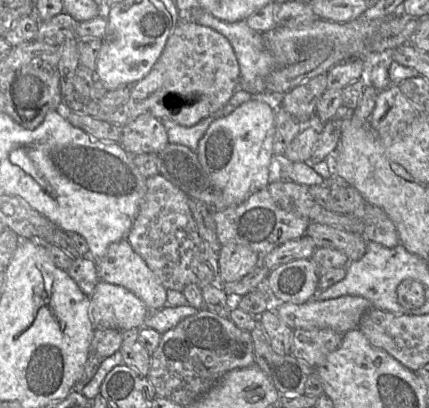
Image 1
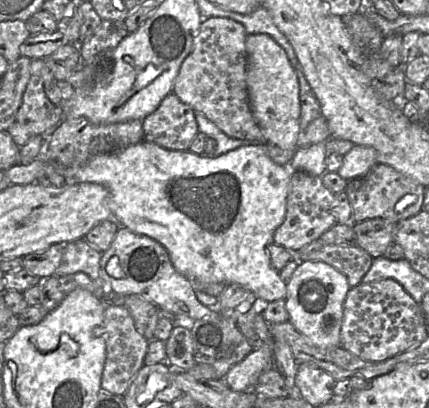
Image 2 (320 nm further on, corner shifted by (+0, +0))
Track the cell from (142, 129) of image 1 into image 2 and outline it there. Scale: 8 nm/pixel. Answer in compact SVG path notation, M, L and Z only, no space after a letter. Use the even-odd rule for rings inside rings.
M173 93L142 124L145 141L169 150L187 151L199 133L195 110Z

